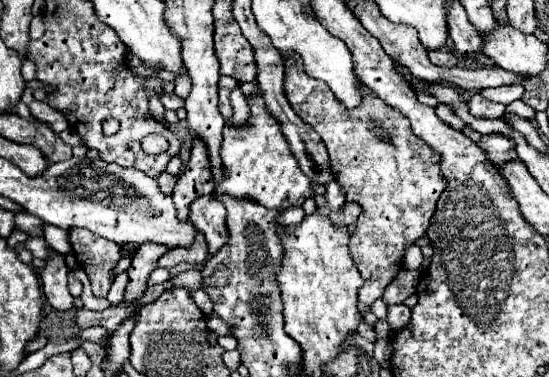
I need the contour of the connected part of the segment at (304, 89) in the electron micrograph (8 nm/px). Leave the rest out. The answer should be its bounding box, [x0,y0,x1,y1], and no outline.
[284,56,446,306]

